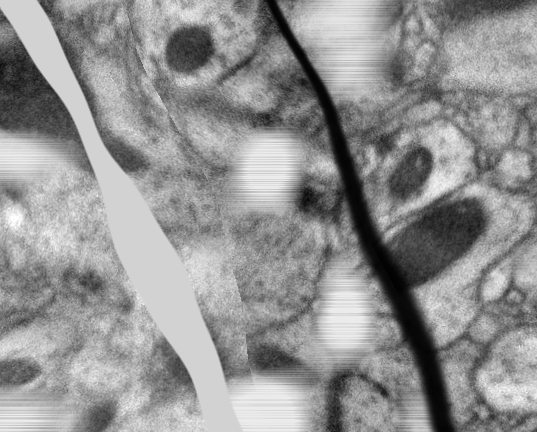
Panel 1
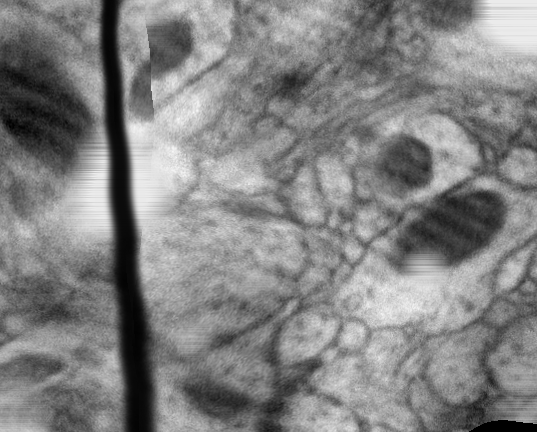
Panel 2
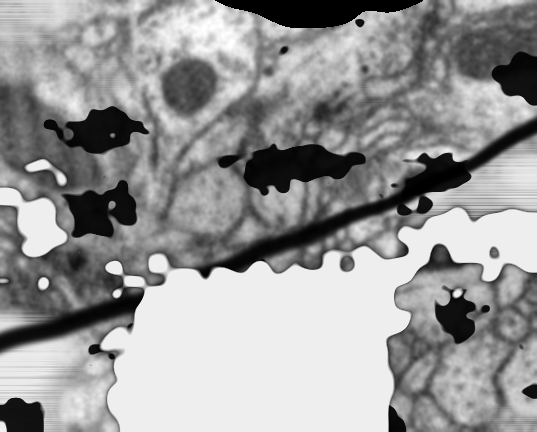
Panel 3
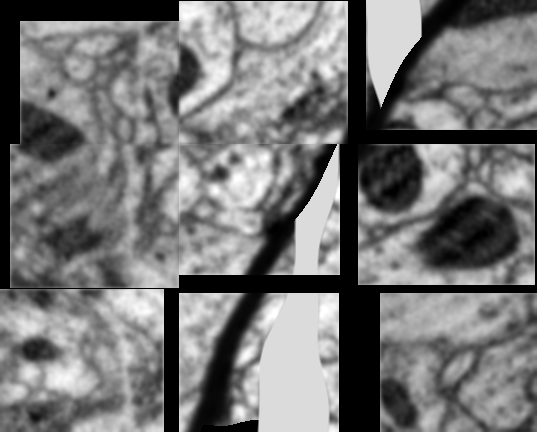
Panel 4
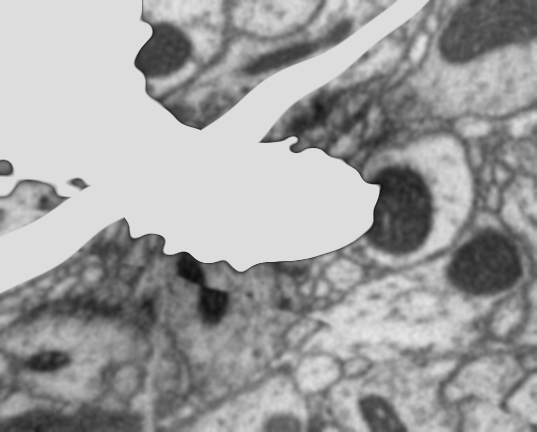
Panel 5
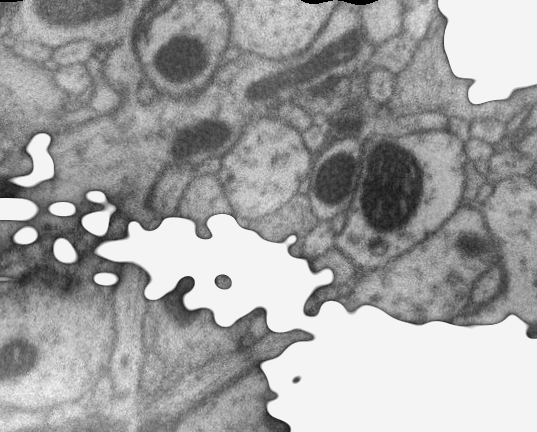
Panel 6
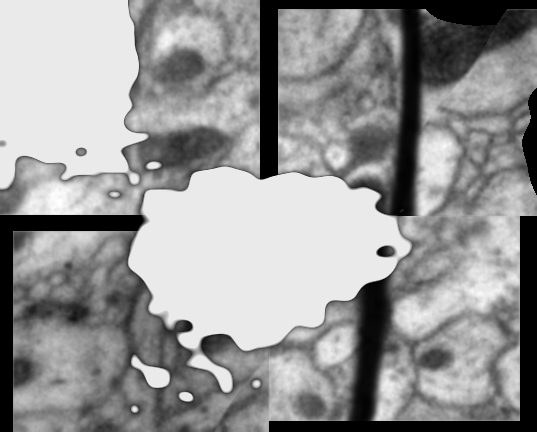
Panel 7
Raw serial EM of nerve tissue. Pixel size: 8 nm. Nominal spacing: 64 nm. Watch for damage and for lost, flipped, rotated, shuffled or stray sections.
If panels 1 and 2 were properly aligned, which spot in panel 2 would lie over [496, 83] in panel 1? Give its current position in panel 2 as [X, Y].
[493, 79]

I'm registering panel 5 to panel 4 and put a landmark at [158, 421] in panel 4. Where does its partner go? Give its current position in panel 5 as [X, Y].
[182, 431]

